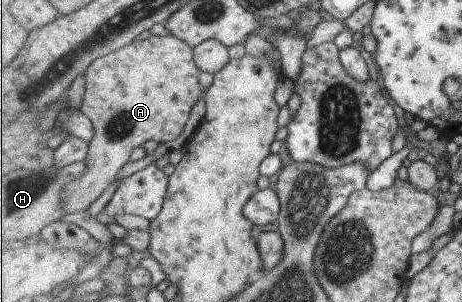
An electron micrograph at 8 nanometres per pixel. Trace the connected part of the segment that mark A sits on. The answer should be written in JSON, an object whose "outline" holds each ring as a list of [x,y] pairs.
{"outline":[[[175,34],[152,35],[149,39],[136,40],[126,48],[101,57],[91,65],[86,73],[86,97],[82,110],[94,123],[95,137],[91,142],[85,174],[70,185],[65,185],[61,203],[65,215],[88,211],[94,201],[98,201],[108,191],[120,169],[132,159],[132,151],[136,147],[143,146],[150,139],[158,143],[172,143],[182,135],[186,123],[190,121],[194,105],[206,94],[200,81],[202,72],[195,60],[195,48]]]}

